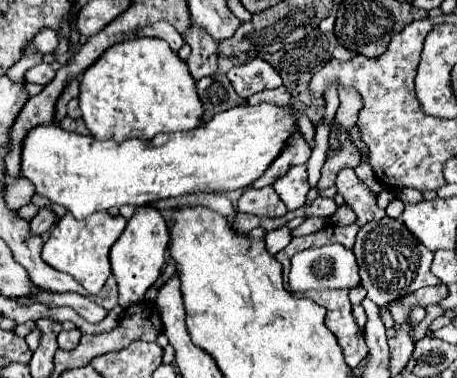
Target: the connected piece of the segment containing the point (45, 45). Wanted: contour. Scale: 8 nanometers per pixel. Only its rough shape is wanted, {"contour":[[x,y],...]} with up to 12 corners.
{"contour":[[51,28],[31,40],[27,50],[53,54],[59,44],[57,32]]}

